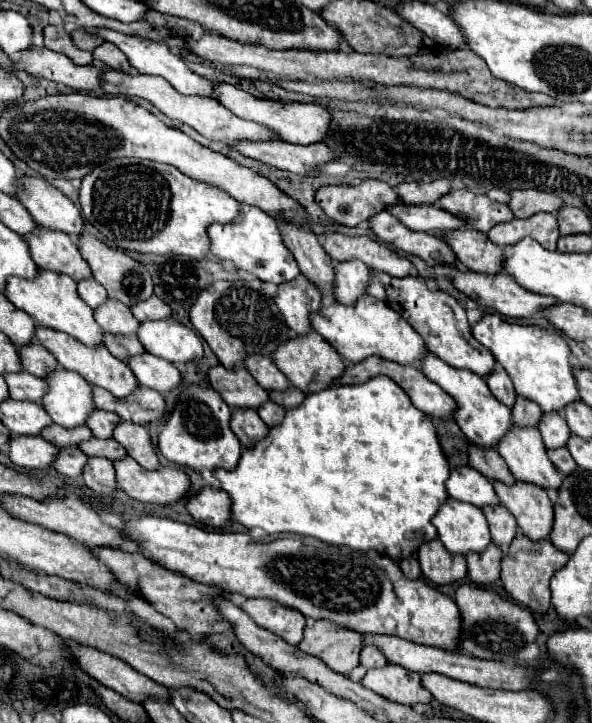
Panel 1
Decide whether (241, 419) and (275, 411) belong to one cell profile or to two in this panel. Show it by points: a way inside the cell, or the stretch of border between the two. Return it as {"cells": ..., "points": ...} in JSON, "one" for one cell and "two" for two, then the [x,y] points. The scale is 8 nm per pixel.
{"cells":"two","points":[[256,410],[256,412],[258,412],[258,416],[260,416],[260,418],[265,422],[265,425],[269,427]]}

